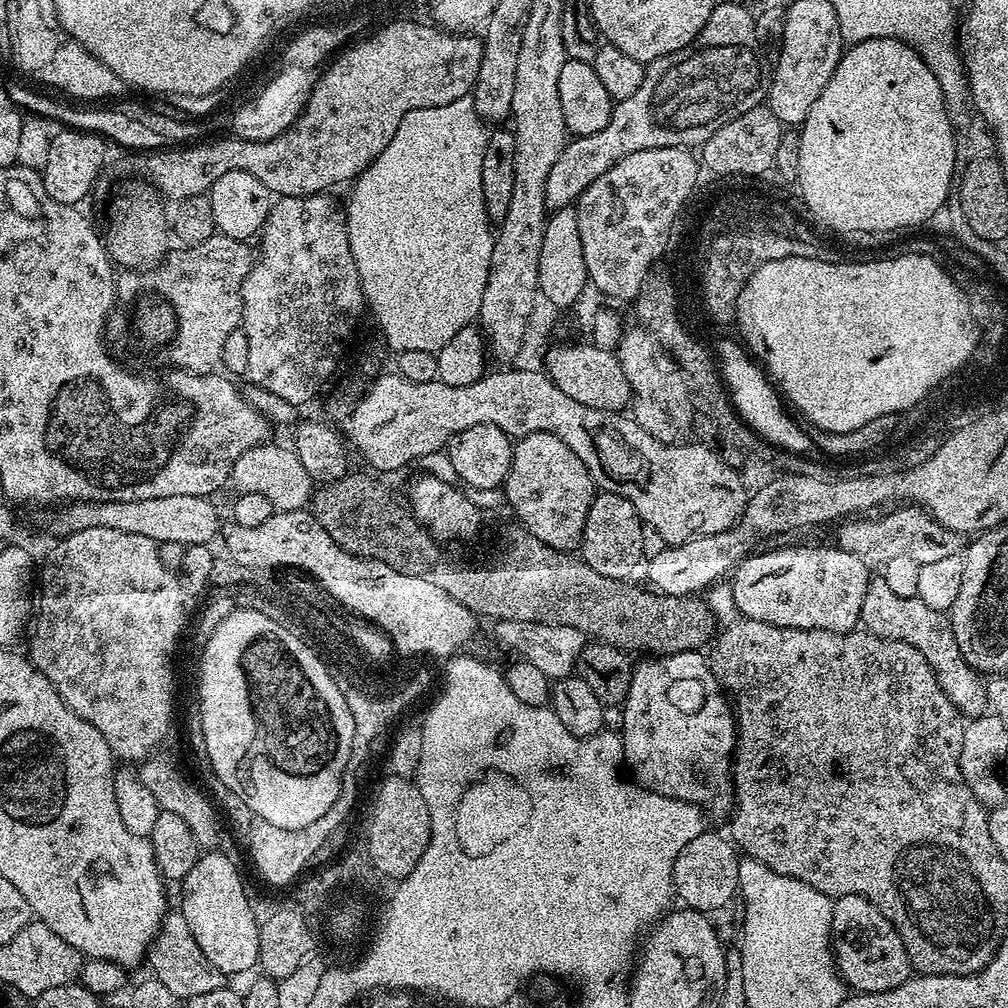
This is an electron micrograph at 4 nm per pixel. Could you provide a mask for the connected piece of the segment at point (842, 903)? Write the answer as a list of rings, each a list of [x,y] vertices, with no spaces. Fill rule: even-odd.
[[[858,894],[835,897],[832,905],[832,954],[840,979],[856,994],[894,990],[894,986],[902,986],[902,982],[909,980],[914,972],[898,930],[894,930],[878,906]]]

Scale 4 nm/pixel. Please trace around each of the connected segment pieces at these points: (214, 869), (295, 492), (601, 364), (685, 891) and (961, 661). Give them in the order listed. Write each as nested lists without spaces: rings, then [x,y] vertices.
[[[208,850],[197,860],[194,870],[186,874],[182,881],[184,897],[178,904],[184,913],[186,926],[194,934],[194,942],[225,974],[248,972],[257,967],[260,959],[260,924],[258,916],[252,913],[244,880],[236,869],[236,864],[220,850]]]
[[[265,442],[246,450],[238,462],[232,464],[230,484],[236,487],[237,493],[262,494],[272,503],[277,512],[299,512],[309,507],[314,495],[314,485],[310,474],[298,462],[291,447],[283,448],[280,444]]]
[[[593,342],[560,344],[545,354],[542,368],[552,379],[554,386],[562,390],[562,394],[570,394],[570,398],[574,398],[574,402],[582,402],[582,406],[614,413],[629,407],[632,387],[622,370],[619,355],[615,351],[600,349]]]
[[[706,830],[688,842],[675,859],[672,875],[673,893],[685,907],[712,914],[712,911],[724,907],[732,898],[735,899],[740,887],[738,866],[741,859],[739,849],[729,837]]]
[[[872,578],[868,582],[866,598],[862,598],[860,624],[863,631],[873,632],[878,638],[901,640],[914,646],[914,650],[918,650],[918,654],[926,658],[946,698],[950,698],[961,716],[973,718],[989,711],[984,689],[985,677],[974,671],[966,662],[966,658],[962,658],[962,650],[958,650],[958,642],[954,638],[952,621],[945,613],[934,610],[934,606],[926,606],[926,602],[922,602],[919,596],[903,597],[894,594],[883,578]]]

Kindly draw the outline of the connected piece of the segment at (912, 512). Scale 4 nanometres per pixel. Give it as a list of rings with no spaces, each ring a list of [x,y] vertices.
[[[896,506],[880,515],[884,514],[885,516],[880,516],[877,520],[868,520],[872,518],[852,518],[847,522],[841,523],[839,525],[840,533],[837,534],[835,543],[842,550],[858,554],[858,558],[862,558],[864,563],[869,566],[875,566],[875,564],[877,564],[877,566],[886,565],[895,557],[912,558],[914,562],[921,565],[929,564],[930,562],[938,562],[942,558],[961,555],[961,533],[942,526],[942,522],[938,522],[929,512],[924,511],[923,508],[919,506]]]

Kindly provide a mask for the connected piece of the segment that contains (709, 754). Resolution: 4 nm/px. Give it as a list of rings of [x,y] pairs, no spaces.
[[[699,651],[661,655],[659,658],[641,659],[644,661],[633,667],[630,690],[622,705],[622,756],[627,771],[629,768],[633,772],[631,775],[641,788],[649,788],[652,792],[673,796],[676,800],[709,810],[724,804],[726,773],[736,746],[736,722],[716,673],[712,671],[709,661],[700,656]]]

